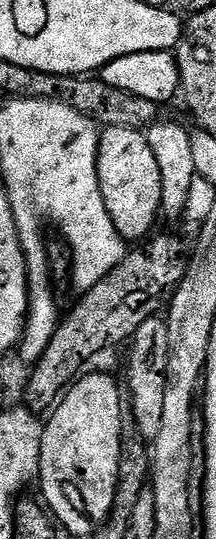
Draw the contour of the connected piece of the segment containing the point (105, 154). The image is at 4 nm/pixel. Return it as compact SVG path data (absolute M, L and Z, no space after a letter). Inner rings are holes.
M107 127L99 137L97 177L105 207L119 236L125 241L143 241L161 219L161 169L149 149L146 134L137 128ZM151 231L151 232L150 232Z

